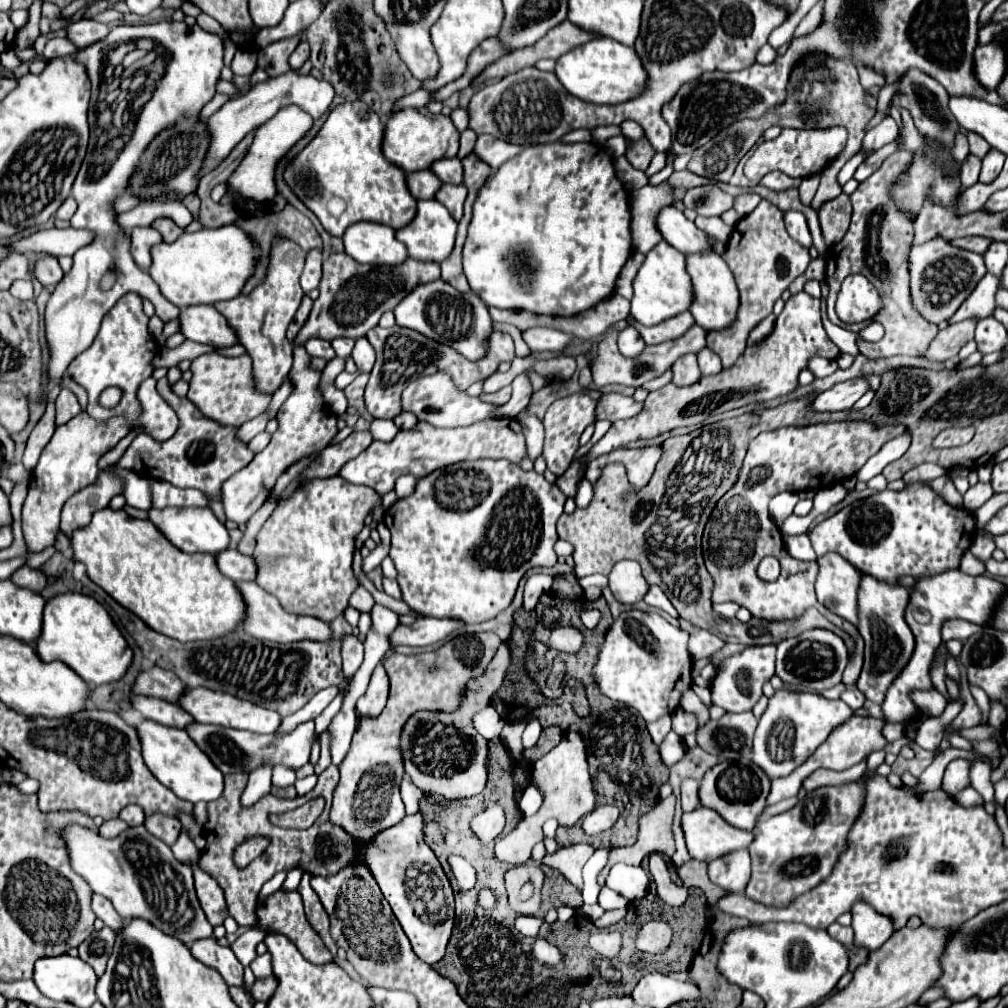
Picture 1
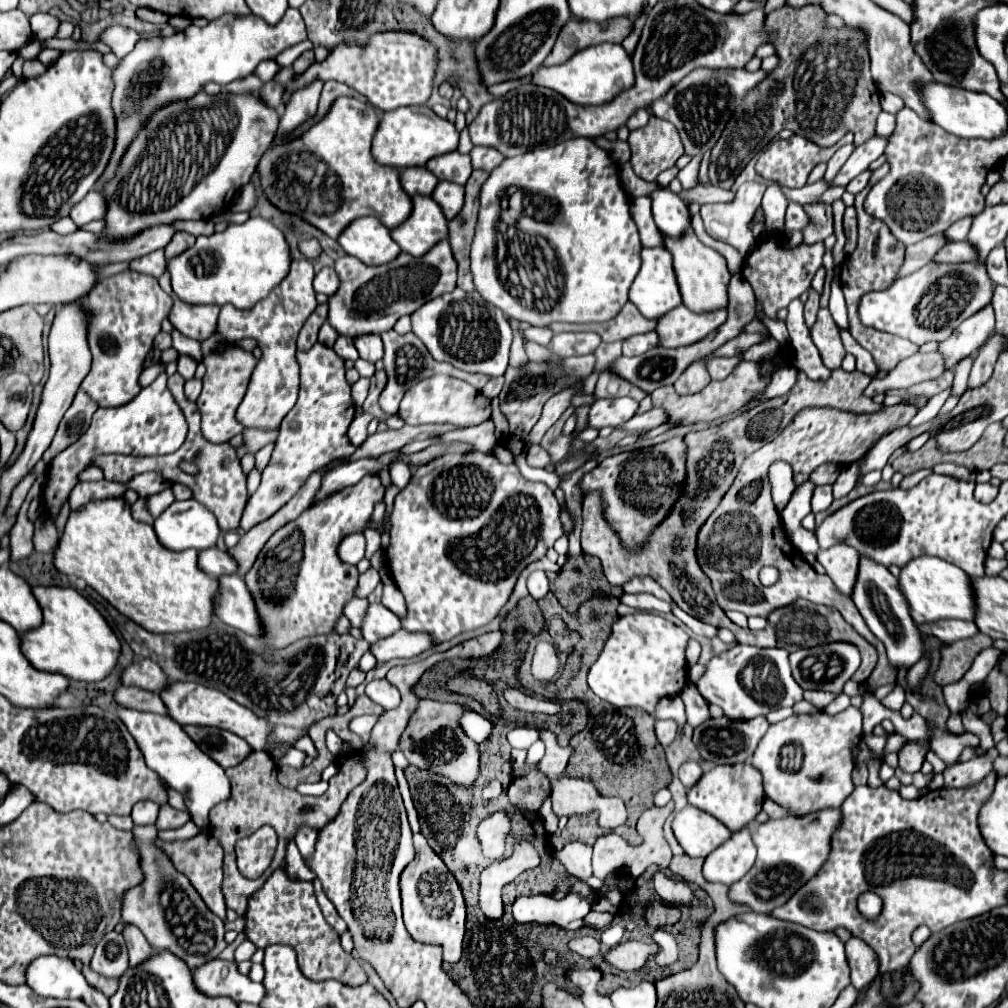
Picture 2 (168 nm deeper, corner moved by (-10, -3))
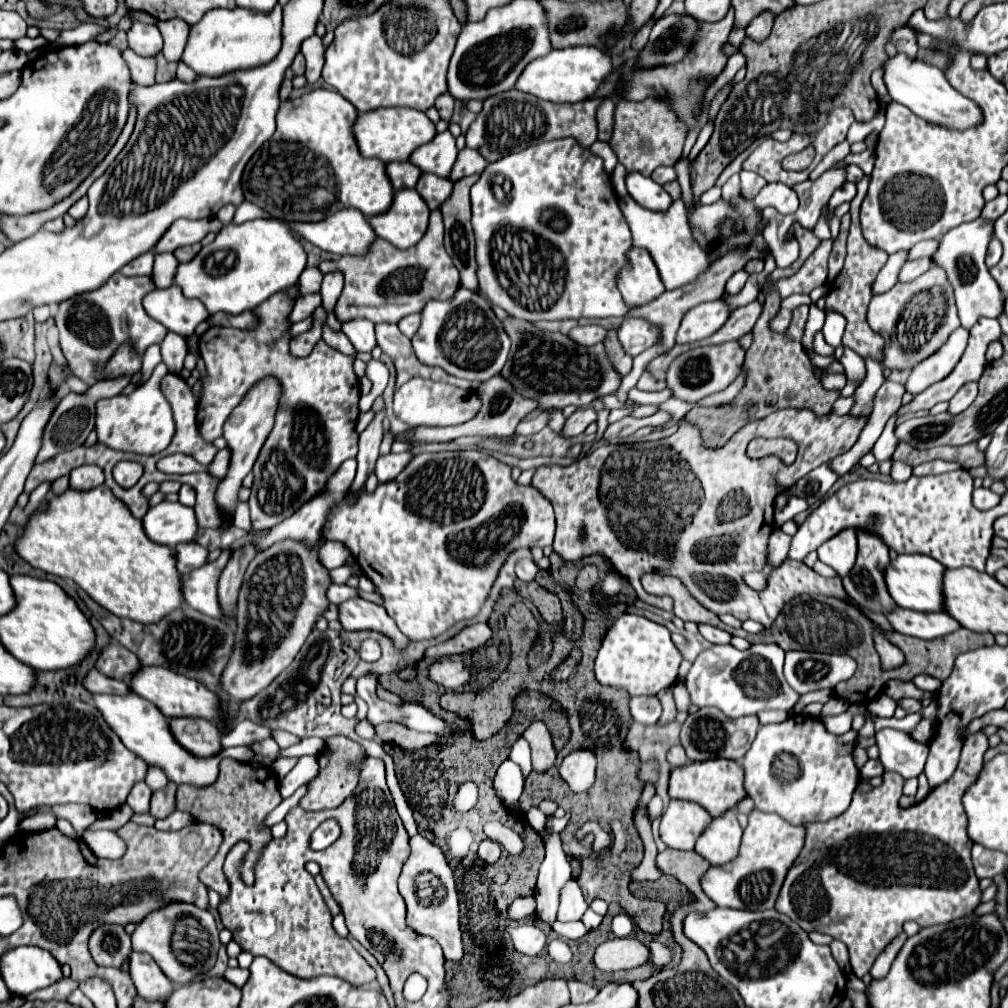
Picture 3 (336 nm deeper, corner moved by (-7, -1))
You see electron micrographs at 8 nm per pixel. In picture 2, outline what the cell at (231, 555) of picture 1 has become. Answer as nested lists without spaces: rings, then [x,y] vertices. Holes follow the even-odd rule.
[[[208,548],[200,552],[198,566],[208,572],[210,576],[220,576],[220,574],[234,574],[236,572],[236,560],[218,548]]]

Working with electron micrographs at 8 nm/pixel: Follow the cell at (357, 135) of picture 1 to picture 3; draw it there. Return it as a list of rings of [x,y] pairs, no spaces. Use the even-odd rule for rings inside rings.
[[[311,90],[299,98],[287,100],[277,112],[275,134],[251,156],[241,176],[241,188],[245,200],[257,204],[265,212],[287,222],[315,222],[335,214],[341,208],[357,208],[367,218],[383,214],[393,202],[393,188],[385,176],[385,164],[381,160],[367,160],[359,154],[357,142],[353,140],[353,122],[357,110],[353,104],[343,100],[335,90]]]

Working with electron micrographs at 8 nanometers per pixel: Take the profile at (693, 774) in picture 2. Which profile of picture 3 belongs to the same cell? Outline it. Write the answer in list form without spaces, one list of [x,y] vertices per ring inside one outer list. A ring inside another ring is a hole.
[[[677,744],[677,746],[669,748],[669,752],[667,752],[667,762],[673,764],[673,766],[683,766],[683,764],[689,764],[689,758],[685,756],[685,750]]]

